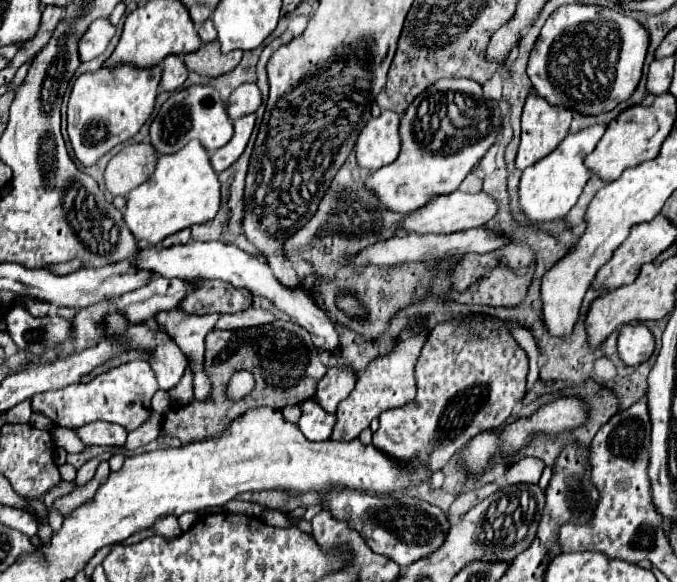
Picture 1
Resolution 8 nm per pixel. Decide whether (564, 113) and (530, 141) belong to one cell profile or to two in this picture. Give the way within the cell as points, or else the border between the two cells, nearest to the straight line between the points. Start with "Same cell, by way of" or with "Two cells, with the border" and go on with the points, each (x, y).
Same cell, by way of (555, 125), (536, 130)

